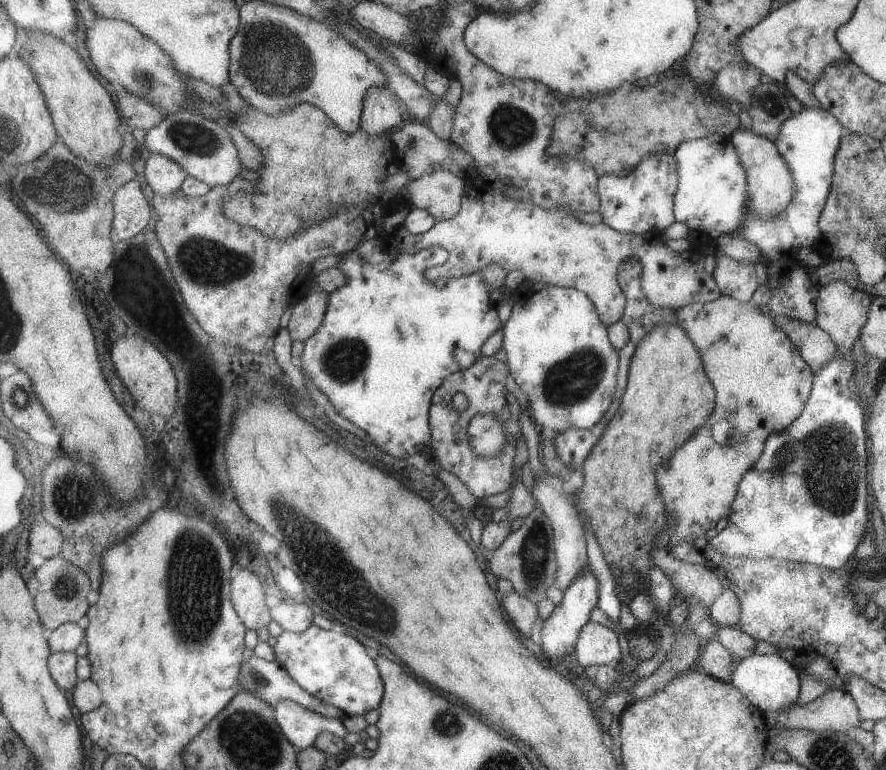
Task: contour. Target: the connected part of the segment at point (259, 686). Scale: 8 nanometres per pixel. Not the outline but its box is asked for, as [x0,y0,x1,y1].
[239,654,346,720]

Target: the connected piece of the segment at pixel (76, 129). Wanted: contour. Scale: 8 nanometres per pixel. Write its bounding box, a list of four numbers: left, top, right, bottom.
[19,30,123,167]

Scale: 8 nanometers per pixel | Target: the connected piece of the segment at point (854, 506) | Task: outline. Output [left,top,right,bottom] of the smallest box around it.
[712,358,867,569]

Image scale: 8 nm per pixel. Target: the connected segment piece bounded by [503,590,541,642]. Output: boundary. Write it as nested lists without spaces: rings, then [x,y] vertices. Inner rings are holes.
[[[515,590],[509,593],[503,602],[505,602],[505,610],[507,610],[512,624],[517,626],[516,629],[520,635],[528,642],[537,618],[541,618],[538,603],[534,603],[530,598],[519,594]]]

